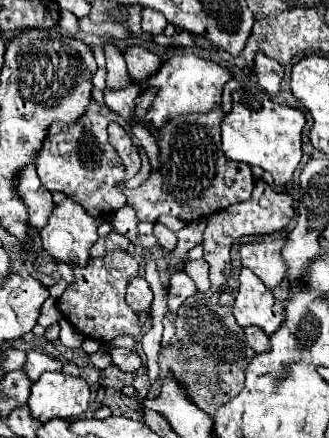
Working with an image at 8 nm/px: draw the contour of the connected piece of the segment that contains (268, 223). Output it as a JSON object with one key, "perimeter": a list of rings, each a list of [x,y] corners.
{"perimeter":[[[265,180],[255,182],[251,200],[237,202],[235,206],[229,206],[229,208],[221,210],[221,214],[217,212],[215,216],[211,216],[207,220],[207,228],[203,232],[203,250],[205,250],[205,260],[211,266],[211,274],[209,274],[211,284],[217,286],[217,288],[227,284],[227,278],[229,278],[229,272],[231,272],[229,250],[231,250],[233,240],[249,236],[249,234],[273,234],[273,232],[285,228],[291,218],[293,218],[291,196],[287,192],[275,192]]]}

